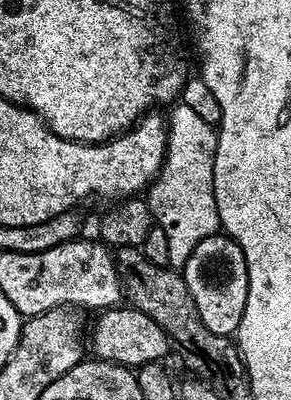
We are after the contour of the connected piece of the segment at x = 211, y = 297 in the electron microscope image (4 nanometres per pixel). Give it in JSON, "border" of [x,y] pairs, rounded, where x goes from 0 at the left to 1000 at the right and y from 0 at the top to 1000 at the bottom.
{"border":[[[773,580],[711,590],[660,620],[660,640],[646,640],[619,683],[708,818],[746,835],[814,838],[825,790],[838,790],[838,760],[852,750],[852,670],[825,610]]]}

